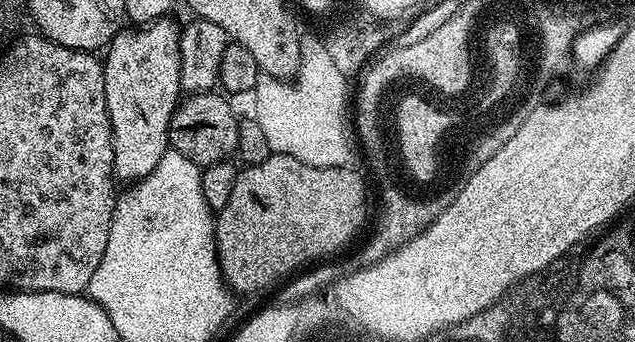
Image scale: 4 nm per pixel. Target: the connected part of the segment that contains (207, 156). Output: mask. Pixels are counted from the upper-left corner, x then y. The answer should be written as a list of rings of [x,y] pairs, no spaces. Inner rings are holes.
[[[216,90],[186,94],[178,102],[169,122],[170,148],[183,153],[183,157],[202,169],[226,162],[237,150],[239,115],[233,112],[232,105],[228,103],[230,100],[224,94],[217,94]]]

